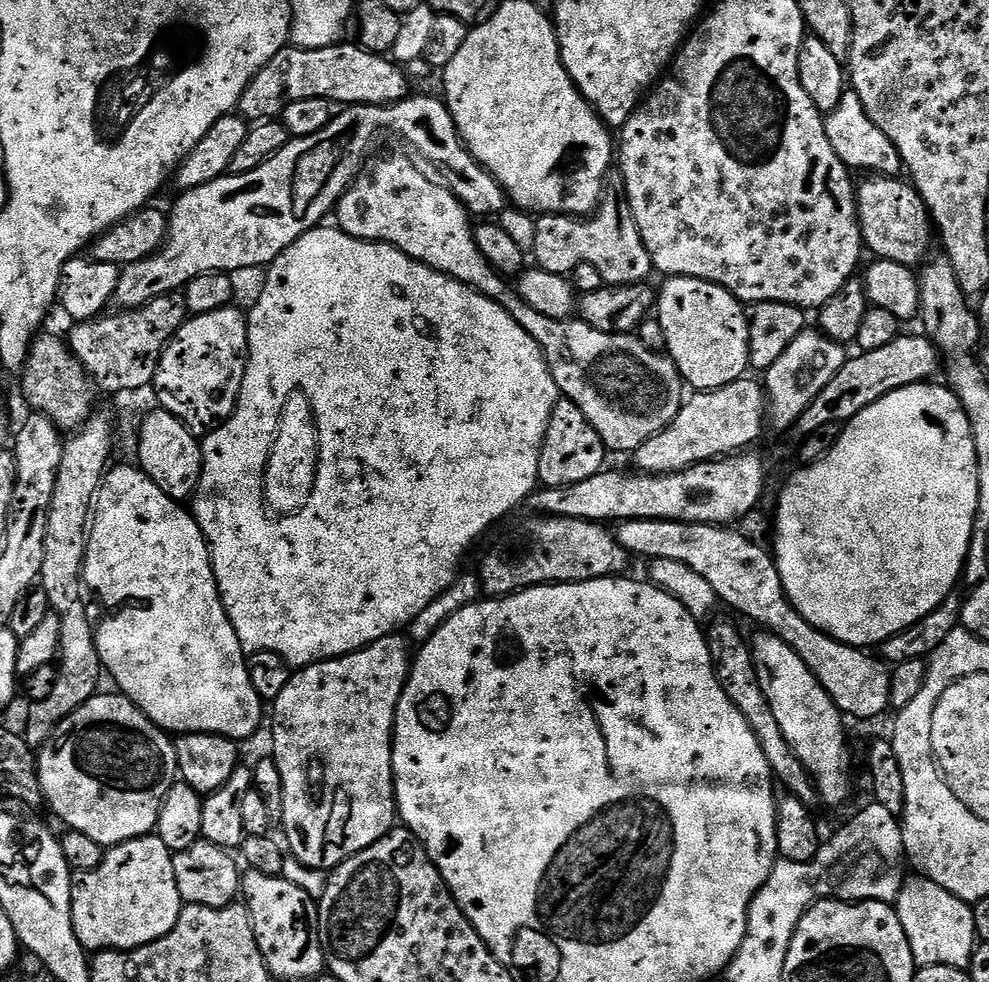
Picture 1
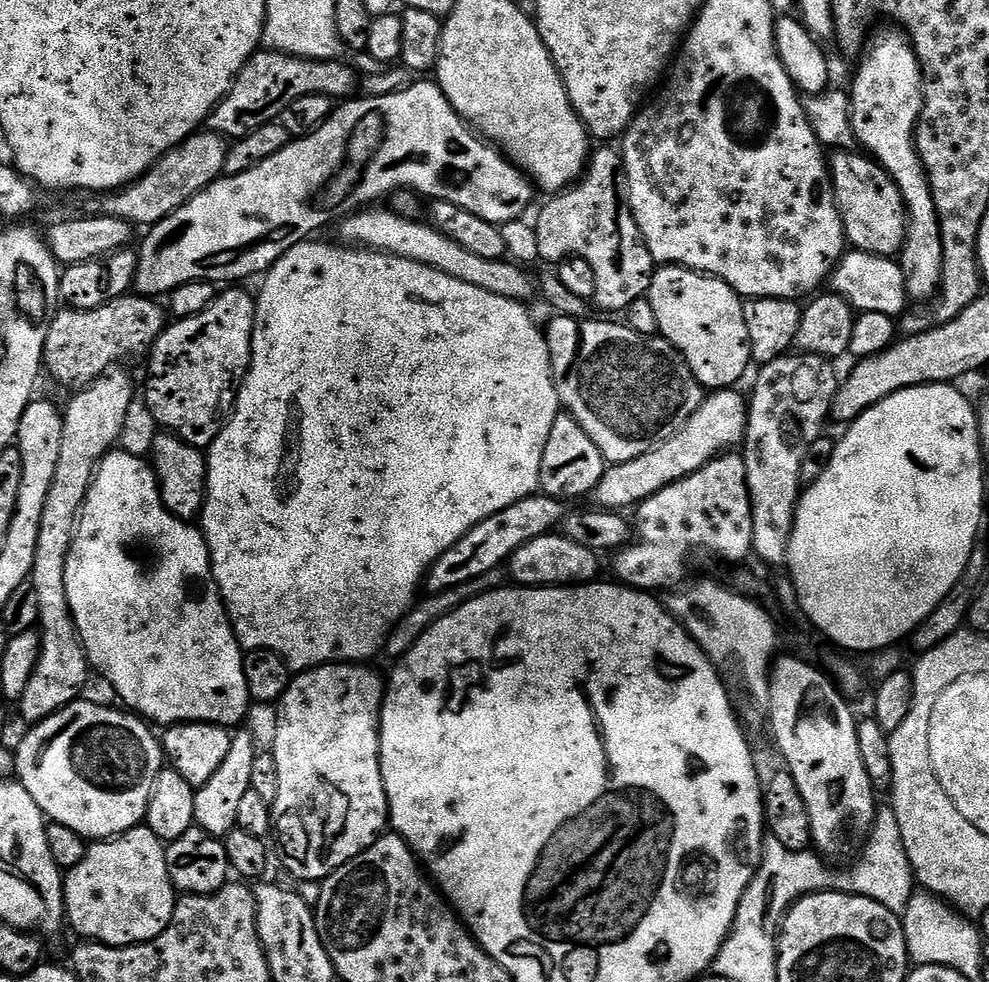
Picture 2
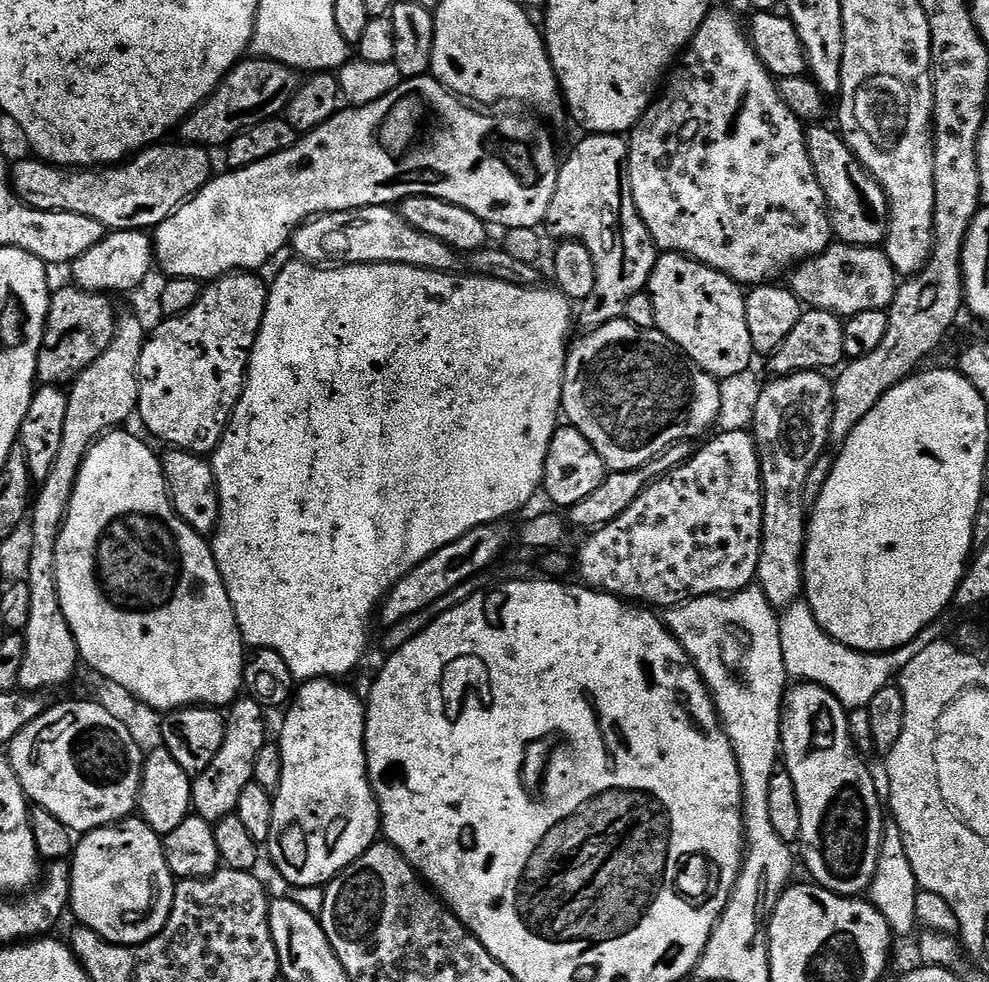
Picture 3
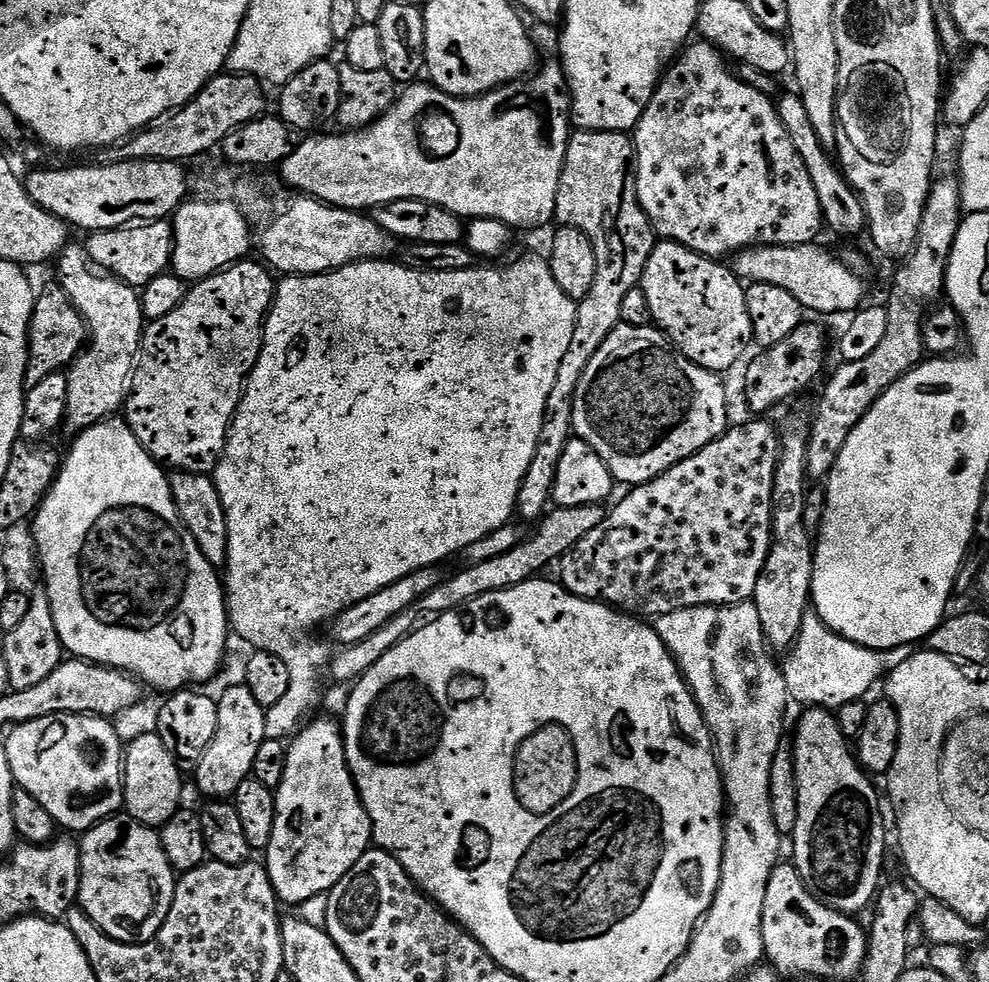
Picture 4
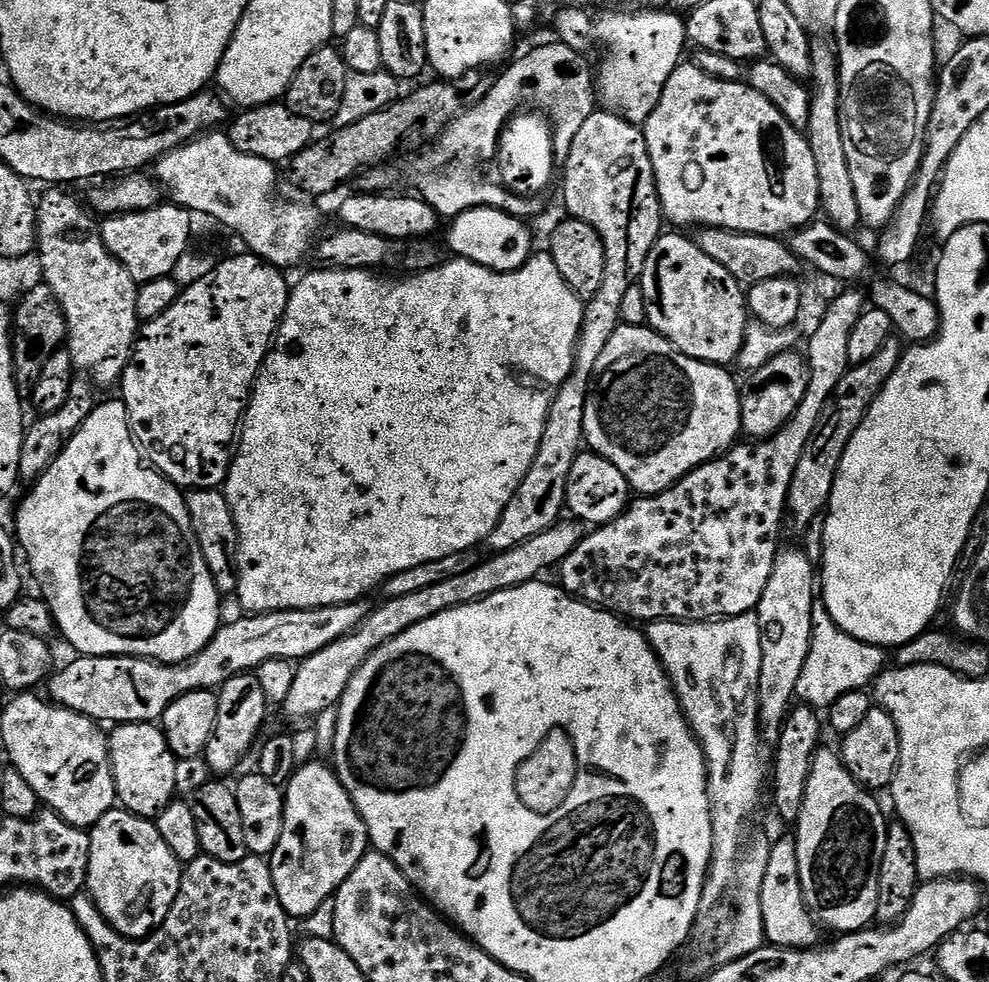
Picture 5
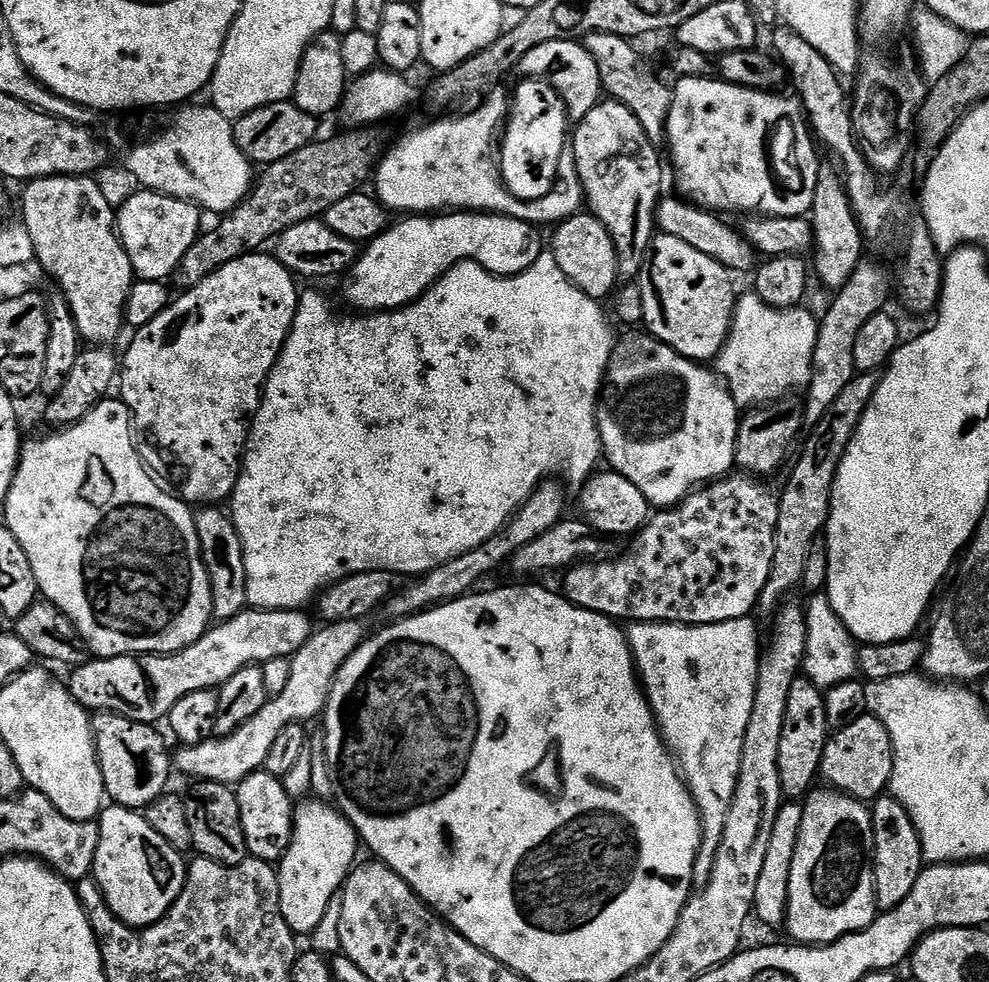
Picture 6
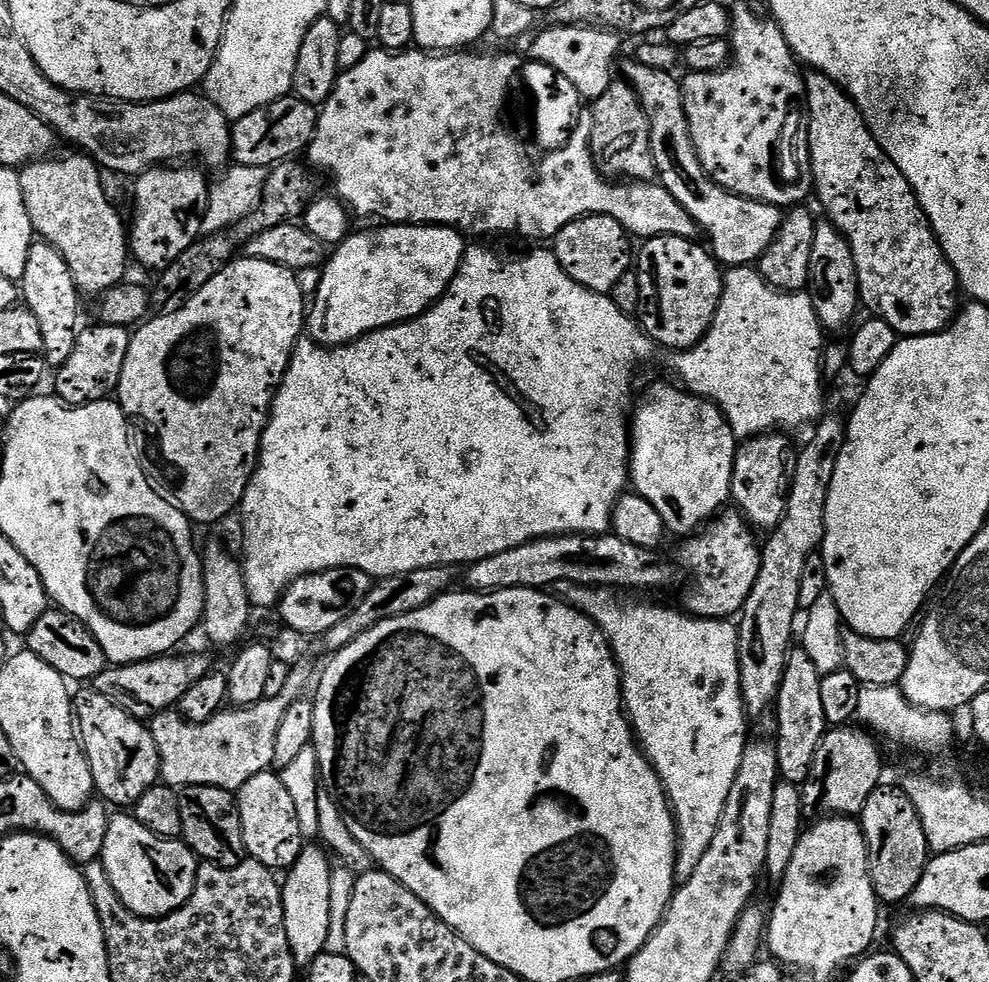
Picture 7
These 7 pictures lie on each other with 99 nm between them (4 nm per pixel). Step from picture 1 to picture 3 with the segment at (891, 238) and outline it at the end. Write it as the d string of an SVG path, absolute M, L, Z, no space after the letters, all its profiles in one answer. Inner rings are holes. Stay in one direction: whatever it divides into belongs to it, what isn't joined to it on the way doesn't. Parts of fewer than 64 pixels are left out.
M812 126L805 131L804 141L806 142L806 150L810 154L810 166L814 166L818 186L822 186L833 237L841 244L851 244L853 248L883 245L884 236L888 232L888 199L882 186L860 165L860 159L848 149L847 144L833 129L832 133L828 128L816 127L820 126Z

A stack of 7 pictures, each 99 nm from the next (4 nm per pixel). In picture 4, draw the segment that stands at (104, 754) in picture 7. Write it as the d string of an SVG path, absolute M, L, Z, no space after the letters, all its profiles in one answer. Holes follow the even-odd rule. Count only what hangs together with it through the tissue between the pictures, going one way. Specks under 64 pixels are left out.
M152 730L136 736L124 753L123 811L148 828L161 829L182 807L184 780L180 777L181 761L166 750L166 742Z

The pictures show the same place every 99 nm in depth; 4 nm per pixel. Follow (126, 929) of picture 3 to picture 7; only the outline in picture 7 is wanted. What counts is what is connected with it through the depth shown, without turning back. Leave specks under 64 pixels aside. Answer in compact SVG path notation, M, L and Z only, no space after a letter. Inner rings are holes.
M131 814L109 819L100 860L106 866L106 874L110 874L110 886L114 886L118 898L139 916L169 916L187 902L196 885L196 853L183 839L167 840L146 830Z

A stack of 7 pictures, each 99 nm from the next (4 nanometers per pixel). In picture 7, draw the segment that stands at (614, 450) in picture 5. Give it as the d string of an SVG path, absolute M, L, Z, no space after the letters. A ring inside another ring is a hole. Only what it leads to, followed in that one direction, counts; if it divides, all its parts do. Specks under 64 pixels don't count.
M652 384L641 400L639 397L630 420L631 487L635 495L646 498L646 502L662 514L664 527L671 535L673 532L679 538L687 538L701 531L729 503L737 447L738 438L728 425L728 419L712 401L680 386Z

